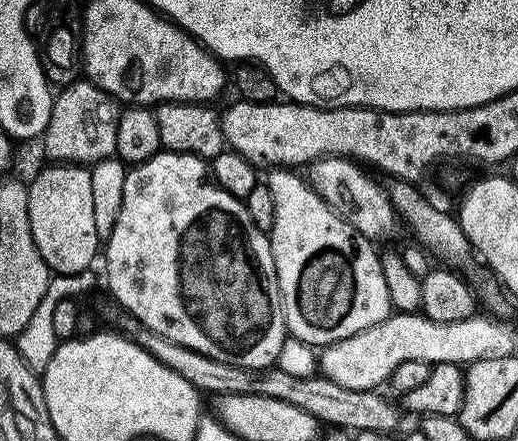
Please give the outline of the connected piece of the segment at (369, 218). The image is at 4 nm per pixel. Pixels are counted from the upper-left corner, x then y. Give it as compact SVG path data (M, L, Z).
M342 157L312 161L308 166L310 186L318 192L320 199L324 199L324 203L328 203L328 207L343 217L357 233L379 239L378 237L386 237L393 231L396 214L389 192L383 186L381 189L369 175L371 176L361 164Z

